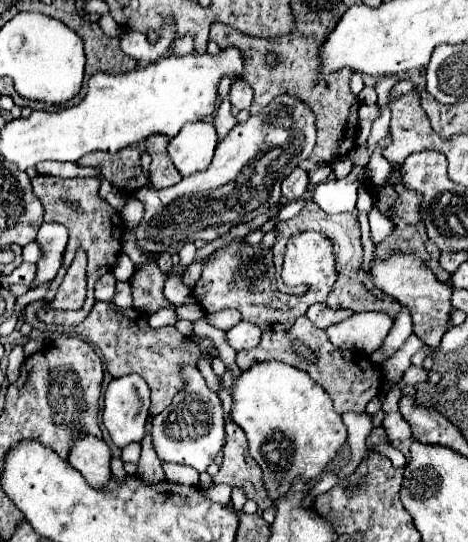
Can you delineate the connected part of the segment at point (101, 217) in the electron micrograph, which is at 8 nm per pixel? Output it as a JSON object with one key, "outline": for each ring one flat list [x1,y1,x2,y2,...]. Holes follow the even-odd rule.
{"outline":[[37,174,31,179,31,183,33,183,33,193,41,199,43,207,45,207,45,221,63,223,69,229,69,243,67,243,63,267,57,273,57,277,51,281,51,287,49,287,47,295,43,297,43,301,47,305,37,311,37,319,43,321,43,323,57,323,57,325,63,325,63,327,73,327,73,325,79,325,89,315,89,311,95,303,95,297,93,297,95,281,101,279,105,273,111,273,115,263,117,263,117,257,119,257,119,251,121,251,123,221,121,221,119,213,107,201,103,201,99,197,99,179,95,177,61,179,61,177],[79,247,83,247,87,251,87,257,89,257,89,265,87,265,87,287,89,287,89,291,87,291,85,305,79,311,67,311,67,313,51,309,49,303,53,301,53,297,55,297,61,281,63,281,63,275,65,275,67,267,71,265,73,255]]}

